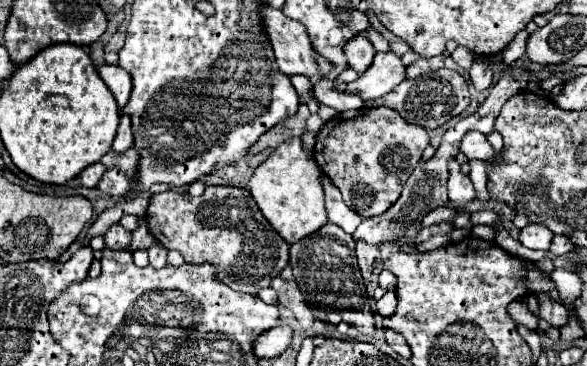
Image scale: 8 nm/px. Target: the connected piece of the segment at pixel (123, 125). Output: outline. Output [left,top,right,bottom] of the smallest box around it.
[112,114,134,152]

